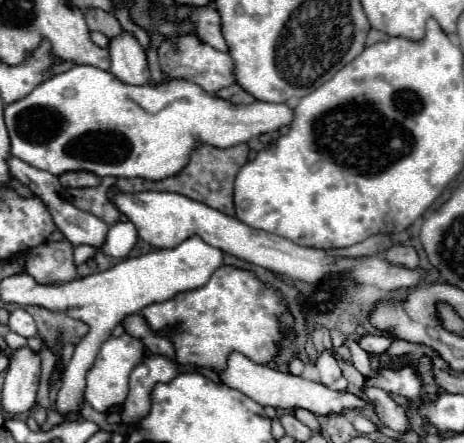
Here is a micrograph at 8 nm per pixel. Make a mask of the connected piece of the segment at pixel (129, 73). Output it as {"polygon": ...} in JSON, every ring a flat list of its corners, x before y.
{"polygon":[[131,33,121,35,121,39,111,39,111,73,127,85,147,85,149,83,149,67,147,55,143,47]]}

